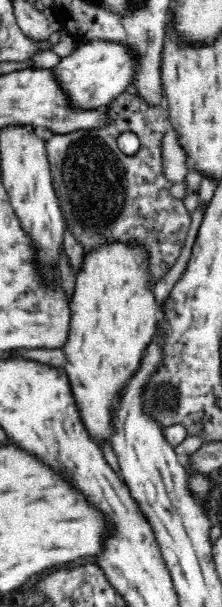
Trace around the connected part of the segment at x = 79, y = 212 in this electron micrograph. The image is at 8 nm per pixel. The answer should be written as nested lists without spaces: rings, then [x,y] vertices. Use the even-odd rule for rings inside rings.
[[[121,93],[111,101],[112,108],[106,108],[108,122],[101,129],[79,129],[65,135],[53,134],[46,141],[46,154],[49,160],[53,187],[56,189],[60,209],[66,229],[70,229],[73,237],[82,245],[84,253],[107,243],[138,243],[144,245],[150,259],[149,279],[155,285],[171,267],[181,253],[189,224],[189,211],[184,201],[174,199],[169,192],[173,185],[163,173],[162,145],[163,137],[170,126],[169,111],[165,103],[161,106],[149,106],[129,93]],[[125,132],[133,132],[141,141],[138,152],[127,156],[117,148],[118,137]]]

